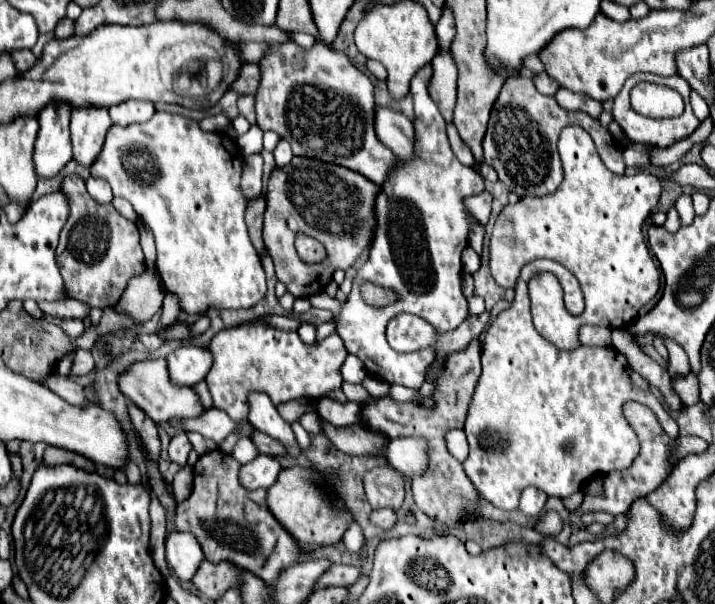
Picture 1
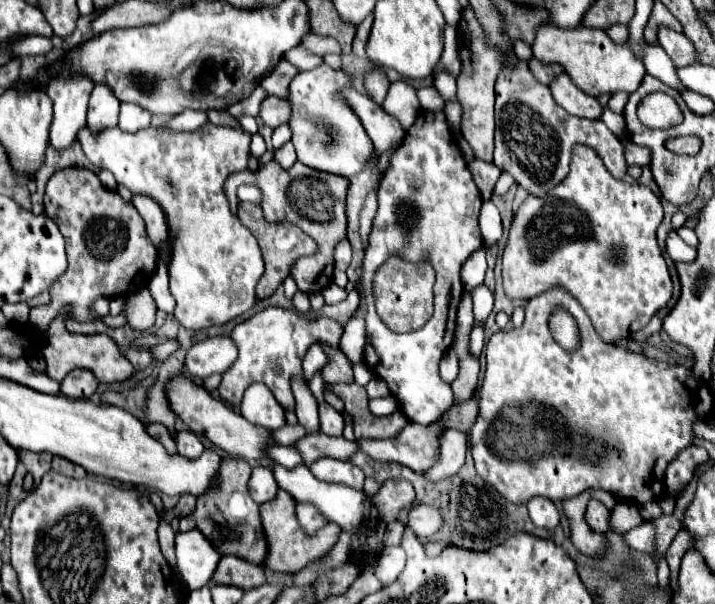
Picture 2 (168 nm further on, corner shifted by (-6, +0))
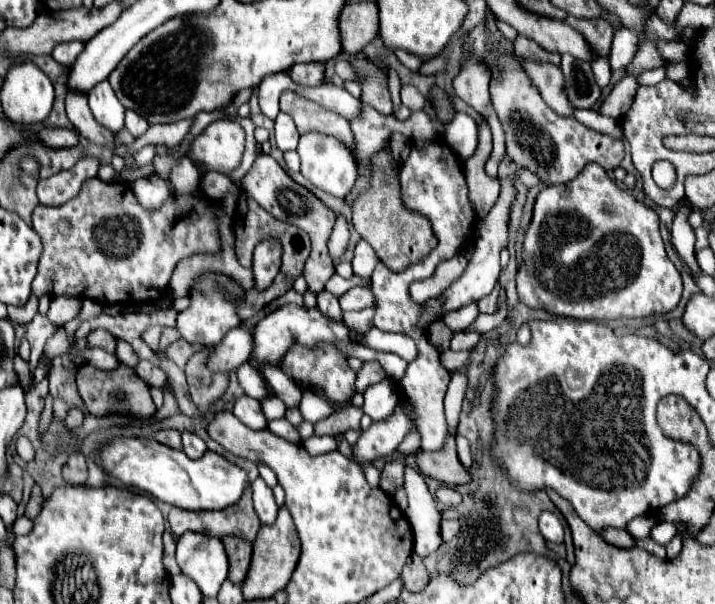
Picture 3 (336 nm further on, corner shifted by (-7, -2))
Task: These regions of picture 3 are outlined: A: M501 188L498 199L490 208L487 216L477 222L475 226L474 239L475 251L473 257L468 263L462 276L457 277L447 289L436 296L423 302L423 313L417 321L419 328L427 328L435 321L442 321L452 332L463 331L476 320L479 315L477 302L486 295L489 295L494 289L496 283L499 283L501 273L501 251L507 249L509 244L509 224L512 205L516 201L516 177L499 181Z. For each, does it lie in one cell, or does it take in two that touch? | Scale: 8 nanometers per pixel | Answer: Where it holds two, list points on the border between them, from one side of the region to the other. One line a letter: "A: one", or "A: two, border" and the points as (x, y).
A: two, border (476, 302), (470, 302), (457, 310), (448, 312), (442, 320)

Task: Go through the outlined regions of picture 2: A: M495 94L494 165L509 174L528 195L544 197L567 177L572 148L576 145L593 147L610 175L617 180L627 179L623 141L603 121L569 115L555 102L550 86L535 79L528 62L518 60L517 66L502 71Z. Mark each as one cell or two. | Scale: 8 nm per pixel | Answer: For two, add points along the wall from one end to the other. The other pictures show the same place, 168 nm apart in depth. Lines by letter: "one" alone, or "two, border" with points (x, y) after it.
A: one

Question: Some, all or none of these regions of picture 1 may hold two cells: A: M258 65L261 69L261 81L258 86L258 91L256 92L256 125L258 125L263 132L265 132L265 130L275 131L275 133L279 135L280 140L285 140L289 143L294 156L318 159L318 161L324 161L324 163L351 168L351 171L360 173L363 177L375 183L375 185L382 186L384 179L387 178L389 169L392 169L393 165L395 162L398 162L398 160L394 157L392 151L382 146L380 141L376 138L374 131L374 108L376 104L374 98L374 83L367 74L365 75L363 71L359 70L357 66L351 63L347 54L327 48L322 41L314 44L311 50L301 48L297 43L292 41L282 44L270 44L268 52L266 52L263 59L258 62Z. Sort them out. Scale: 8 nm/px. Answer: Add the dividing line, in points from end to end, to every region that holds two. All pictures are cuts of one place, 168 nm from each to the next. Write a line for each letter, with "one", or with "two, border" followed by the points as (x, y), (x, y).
A: one

